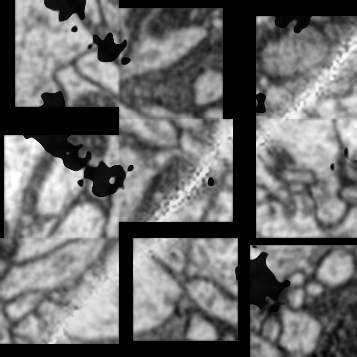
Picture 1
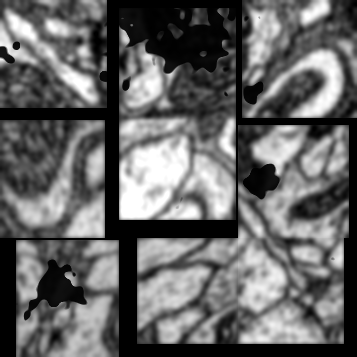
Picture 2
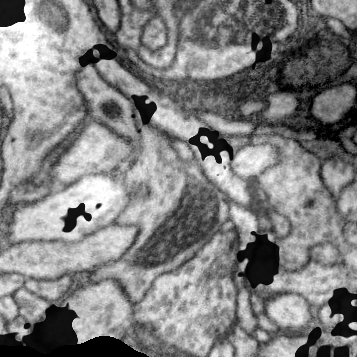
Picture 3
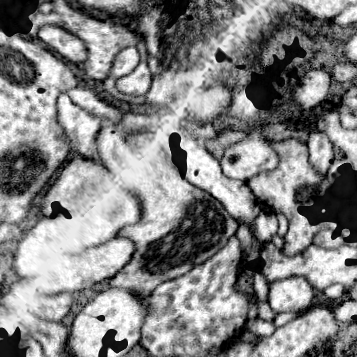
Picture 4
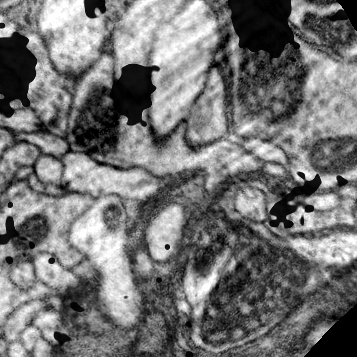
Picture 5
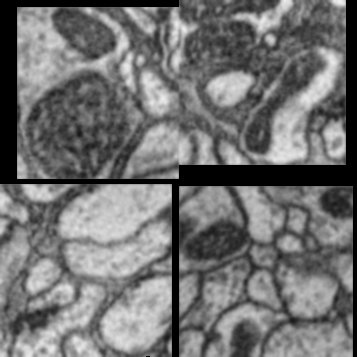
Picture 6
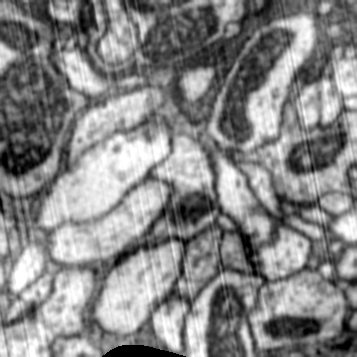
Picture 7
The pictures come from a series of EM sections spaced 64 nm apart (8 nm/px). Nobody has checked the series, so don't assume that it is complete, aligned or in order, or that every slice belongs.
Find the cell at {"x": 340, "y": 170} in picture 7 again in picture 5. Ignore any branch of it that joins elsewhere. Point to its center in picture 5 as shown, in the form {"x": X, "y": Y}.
{"x": 27, "y": 225}

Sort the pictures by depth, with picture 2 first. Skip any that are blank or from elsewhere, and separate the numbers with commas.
2, 7, 6, 5, 4, 3, 1

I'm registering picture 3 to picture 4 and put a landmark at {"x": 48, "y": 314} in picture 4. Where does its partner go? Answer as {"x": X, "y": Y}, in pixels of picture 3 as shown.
{"x": 39, "y": 293}

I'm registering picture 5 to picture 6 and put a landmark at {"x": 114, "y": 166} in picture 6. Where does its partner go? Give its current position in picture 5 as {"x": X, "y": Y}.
{"x": 223, "y": 85}

